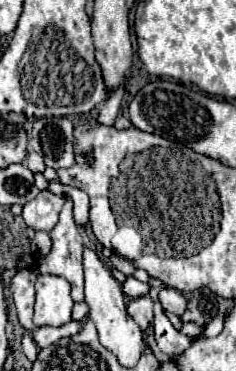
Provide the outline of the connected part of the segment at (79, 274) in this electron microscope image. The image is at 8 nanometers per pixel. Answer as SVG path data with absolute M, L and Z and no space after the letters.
M67 203L61 209L59 223L51 229L53 247L47 257L39 261L39 273L61 275L71 285L73 301L83 301L83 239L79 227L73 221L73 203Z

